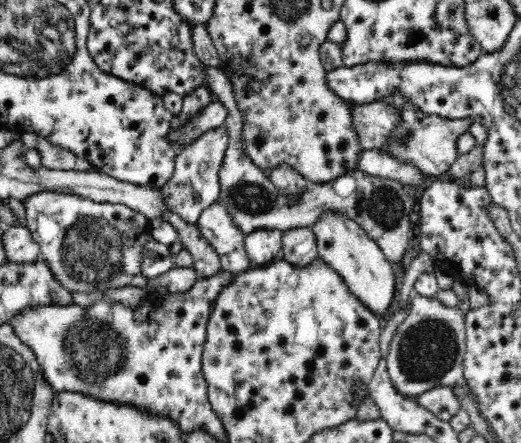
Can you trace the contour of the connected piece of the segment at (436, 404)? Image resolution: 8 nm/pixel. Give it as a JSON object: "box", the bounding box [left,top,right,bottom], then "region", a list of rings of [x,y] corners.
{"box":[414,386,461,422],"region":[[[440,386],[414,397],[415,402],[433,413],[440,421],[449,422],[461,409],[450,386]]]}

